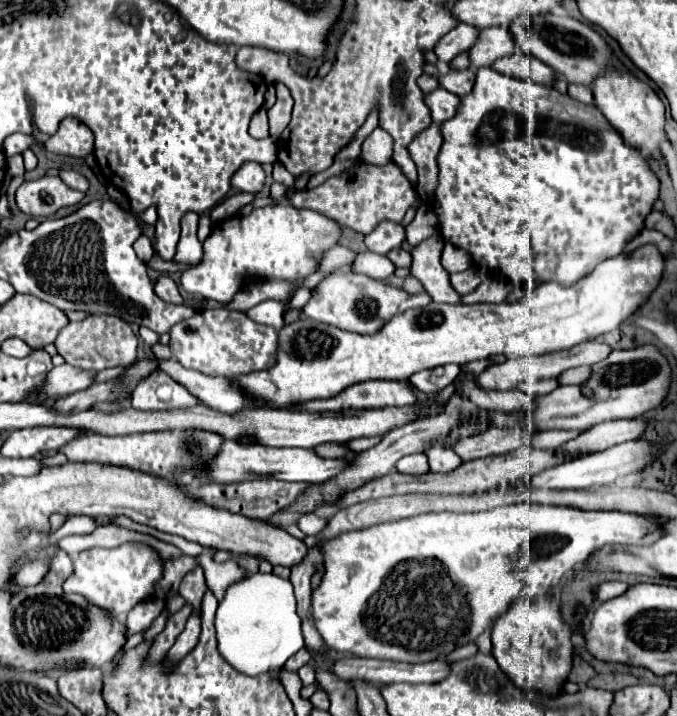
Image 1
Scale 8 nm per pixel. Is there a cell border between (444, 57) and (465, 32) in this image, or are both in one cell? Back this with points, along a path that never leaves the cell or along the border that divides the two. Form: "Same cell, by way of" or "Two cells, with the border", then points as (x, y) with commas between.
Same cell, by way of (456, 43)

